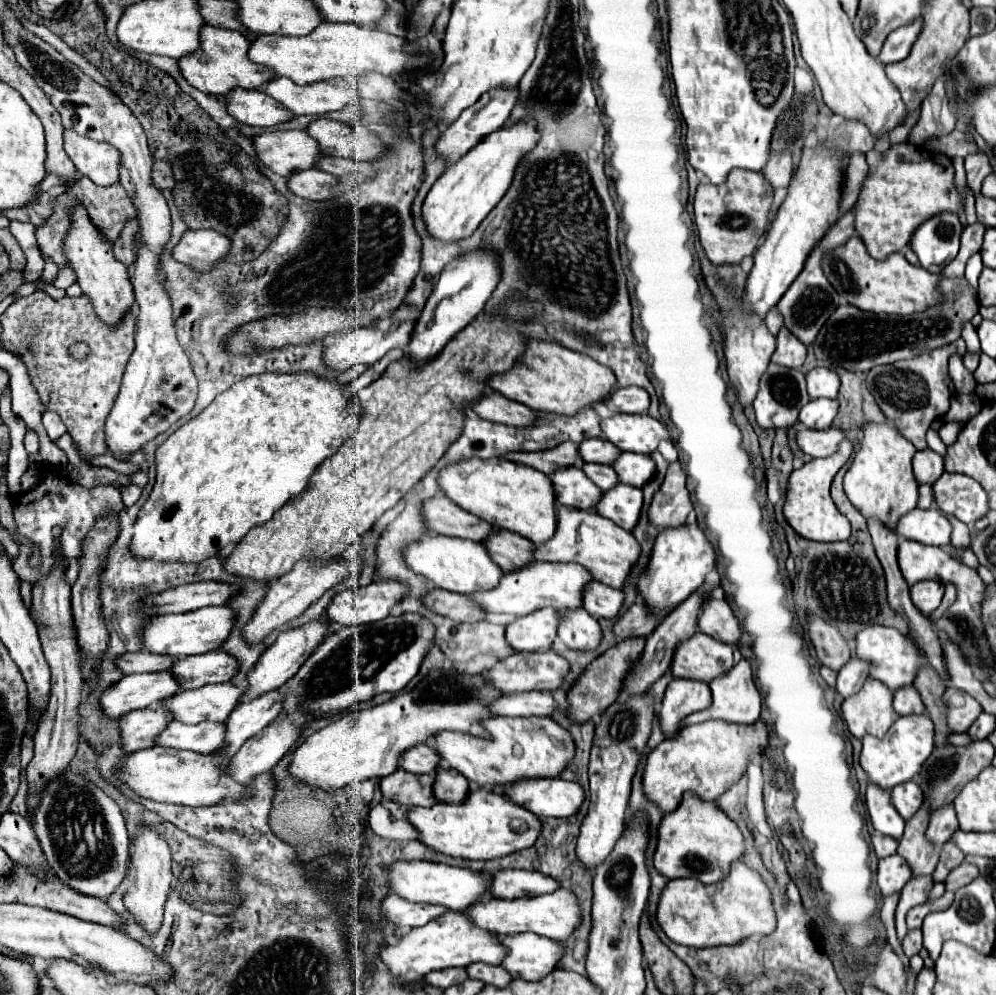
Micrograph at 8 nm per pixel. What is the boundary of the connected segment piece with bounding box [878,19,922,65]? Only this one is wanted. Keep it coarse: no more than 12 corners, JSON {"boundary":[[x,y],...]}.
{"boundary":[[922,19],[892,31],[878,55],[902,61],[922,29]]}

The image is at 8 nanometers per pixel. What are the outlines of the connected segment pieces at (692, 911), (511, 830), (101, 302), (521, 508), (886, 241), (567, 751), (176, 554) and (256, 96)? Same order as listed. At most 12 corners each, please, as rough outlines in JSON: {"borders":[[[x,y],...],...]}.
{"borders":[[[672,879],[658,923],[678,945],[736,945],[776,929],[768,885]],[[492,789],[412,807],[420,841],[498,859],[528,849],[540,819]],[[74,207],[64,255],[104,325],[134,305],[128,269]],[[468,459],[438,483],[464,511],[534,545],[556,533],[552,481]],[[866,153],[856,231],[874,259],[932,215],[958,215],[950,157]],[[494,717],[442,731],[444,769],[480,787],[560,777],[576,753],[552,719]],[[234,383],[156,451],[132,549],[200,563],[300,495],[362,407]],[[234,89],[228,113],[244,125],[274,127],[294,115],[262,91]]]}

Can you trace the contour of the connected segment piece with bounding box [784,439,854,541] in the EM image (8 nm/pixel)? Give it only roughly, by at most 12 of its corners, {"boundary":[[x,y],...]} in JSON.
{"boundary":[[848,439],[790,475],[784,515],[812,541],[844,541],[850,521],[830,497],[854,453]]}

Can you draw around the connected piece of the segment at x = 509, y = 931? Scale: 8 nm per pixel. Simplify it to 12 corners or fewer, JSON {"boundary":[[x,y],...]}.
{"boundary":[[568,889],[494,899],[466,913],[500,937],[566,941],[582,921]]}

